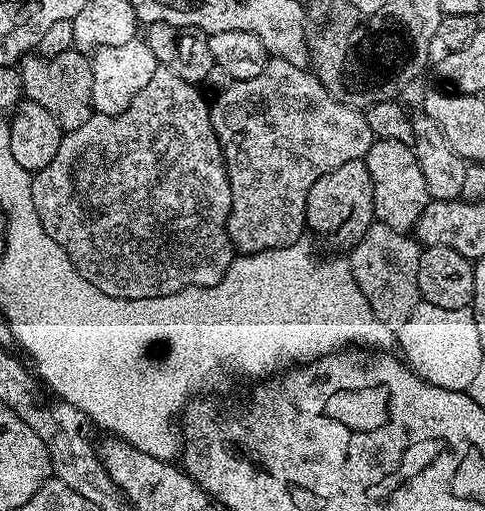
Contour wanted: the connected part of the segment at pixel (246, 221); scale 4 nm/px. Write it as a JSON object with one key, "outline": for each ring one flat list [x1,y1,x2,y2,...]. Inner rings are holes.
{"outline":[[270,57,265,64,265,70,259,72,259,76,251,76,251,80,239,80,226,77,213,90,213,98,209,102,209,115,213,121,213,127,217,133,217,139,221,145,221,151,225,157,227,168,227,180,231,184,231,212,229,213,229,240,233,243,234,251,241,254,258,254,271,248,283,248,285,245,302,241,306,233,305,209,307,208,307,192,311,192,311,184,319,180,319,176,327,176,327,172,335,172,339,164,347,164,347,160,362,160,368,154,375,141,371,128,367,124,364,113,356,106,348,106,339,100,317,79,317,75,308,69,287,64,285,58]]}

